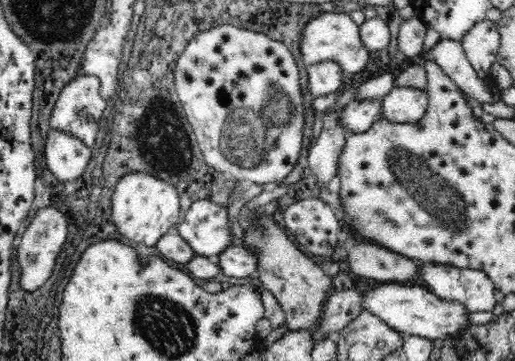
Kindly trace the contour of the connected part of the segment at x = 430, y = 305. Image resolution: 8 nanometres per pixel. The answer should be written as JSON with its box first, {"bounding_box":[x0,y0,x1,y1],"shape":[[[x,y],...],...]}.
{"bounding_box":[362,284,472,340],"shape":[[[378,284],[374,288],[364,290],[362,308],[376,314],[384,320],[392,330],[402,332],[404,336],[420,336],[434,340],[444,340],[460,334],[470,326],[468,314],[472,314],[466,306],[444,302],[436,298],[436,294],[420,288],[420,286],[402,286],[402,284]]]}

